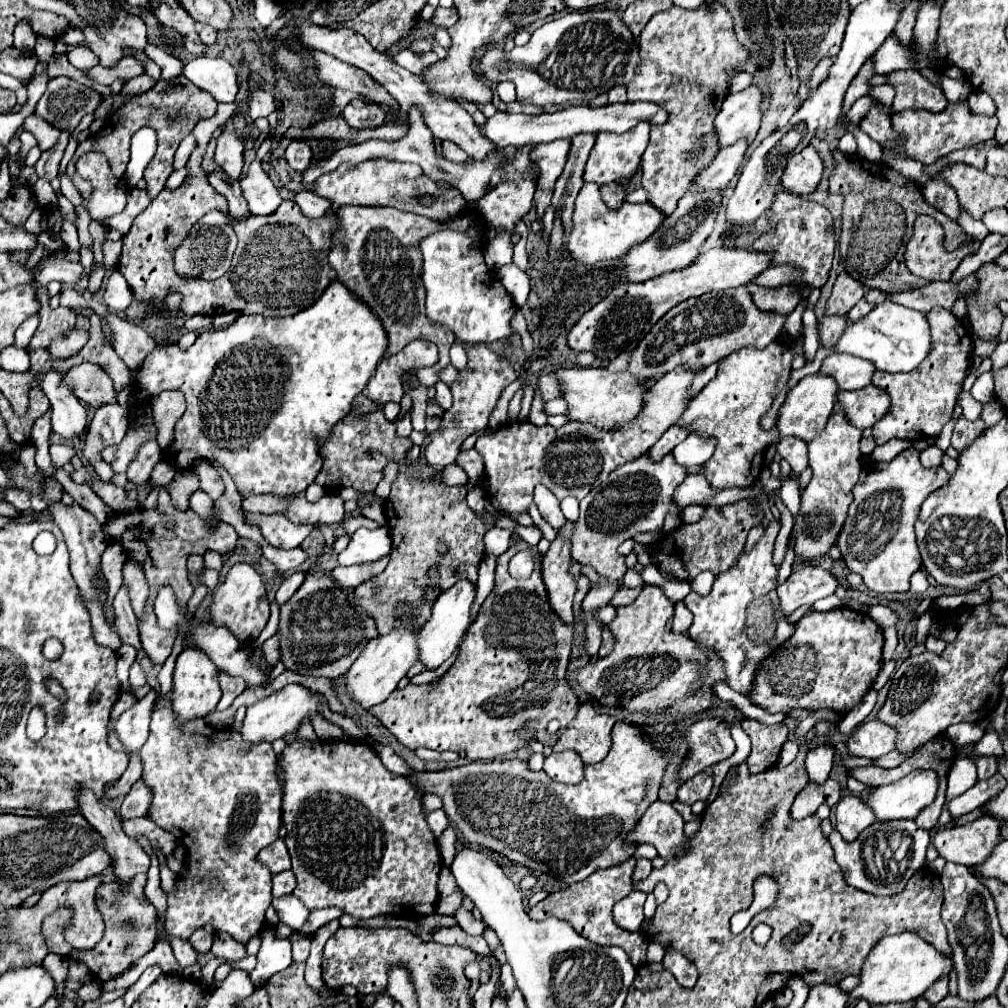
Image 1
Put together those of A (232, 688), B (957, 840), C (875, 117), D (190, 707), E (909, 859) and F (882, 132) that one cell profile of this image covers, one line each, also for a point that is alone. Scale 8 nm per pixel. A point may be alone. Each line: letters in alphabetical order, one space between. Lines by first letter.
A
B
C F
D
E

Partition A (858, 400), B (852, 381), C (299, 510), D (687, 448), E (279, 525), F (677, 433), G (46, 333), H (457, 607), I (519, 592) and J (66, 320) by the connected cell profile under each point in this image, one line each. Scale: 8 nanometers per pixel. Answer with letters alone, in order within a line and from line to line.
A
B
C
D
E
F
G J
H
I

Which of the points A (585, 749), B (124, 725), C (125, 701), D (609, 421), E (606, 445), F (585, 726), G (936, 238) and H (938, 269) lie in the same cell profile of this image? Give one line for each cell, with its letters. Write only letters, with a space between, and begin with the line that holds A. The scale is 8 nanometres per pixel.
A F
B
C
D
E
G H

